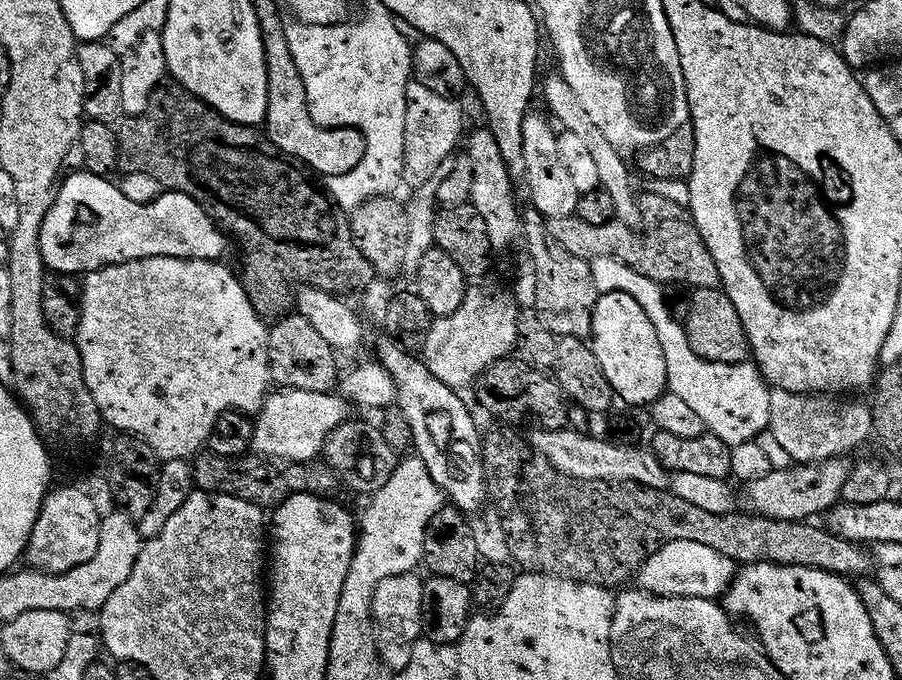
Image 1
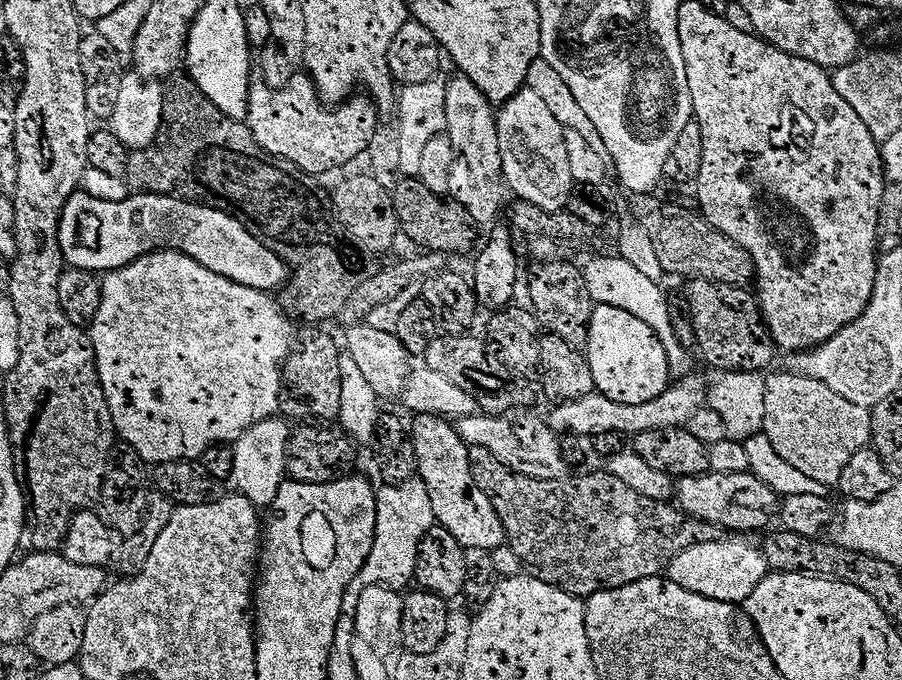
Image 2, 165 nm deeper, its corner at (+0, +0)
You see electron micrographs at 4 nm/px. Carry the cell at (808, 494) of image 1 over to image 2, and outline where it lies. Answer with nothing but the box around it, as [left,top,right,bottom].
[674,470,781,534]

